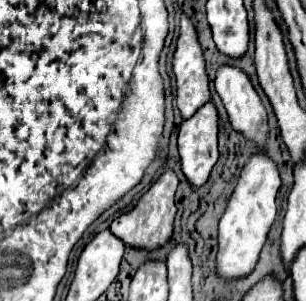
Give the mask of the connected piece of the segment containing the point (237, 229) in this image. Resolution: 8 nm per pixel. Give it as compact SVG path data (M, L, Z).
M259 148L249 162L243 166L237 186L227 202L225 214L219 222L219 254L217 254L217 272L223 278L247 276L259 258L259 252L265 244L267 232L277 216L277 192L281 186L281 176L277 164L269 158L265 148Z

